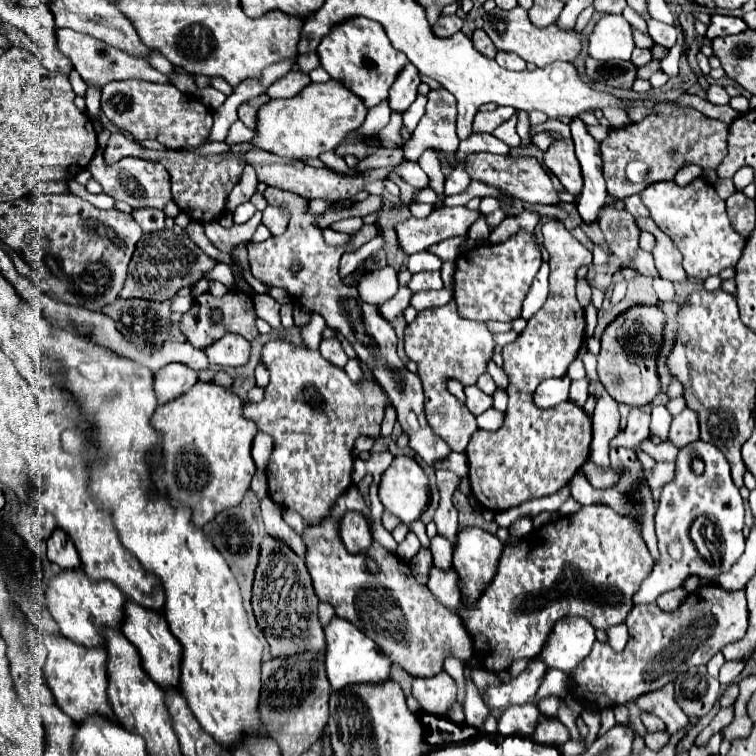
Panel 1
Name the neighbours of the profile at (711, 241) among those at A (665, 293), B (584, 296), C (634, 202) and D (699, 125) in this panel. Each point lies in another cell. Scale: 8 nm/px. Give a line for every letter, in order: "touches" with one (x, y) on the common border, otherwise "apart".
A: apart
B: apart
C: touches (644, 204)
D: touches (654, 181)

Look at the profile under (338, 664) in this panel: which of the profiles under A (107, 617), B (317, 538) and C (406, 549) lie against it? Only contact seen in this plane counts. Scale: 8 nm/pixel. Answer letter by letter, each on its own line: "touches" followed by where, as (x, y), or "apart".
A: apart
B: touches (366, 636)
C: apart

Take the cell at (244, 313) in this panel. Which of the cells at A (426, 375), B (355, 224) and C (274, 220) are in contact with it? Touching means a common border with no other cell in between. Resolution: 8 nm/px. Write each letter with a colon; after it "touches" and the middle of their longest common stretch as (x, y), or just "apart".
A: apart
B: apart
C: apart

